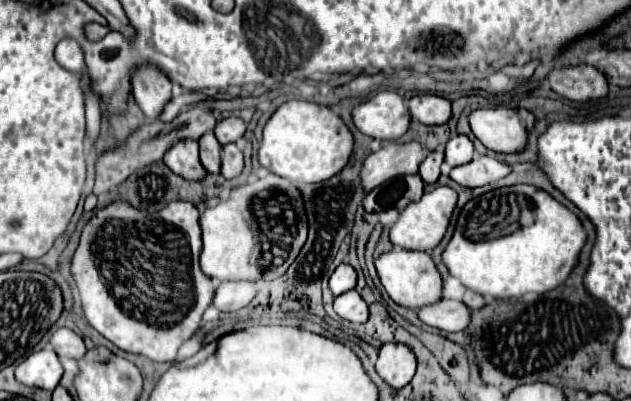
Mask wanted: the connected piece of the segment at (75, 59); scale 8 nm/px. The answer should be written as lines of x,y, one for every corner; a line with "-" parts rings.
64,40
64,46
56,46
54,58
70,72
84,72
84,54
74,40

